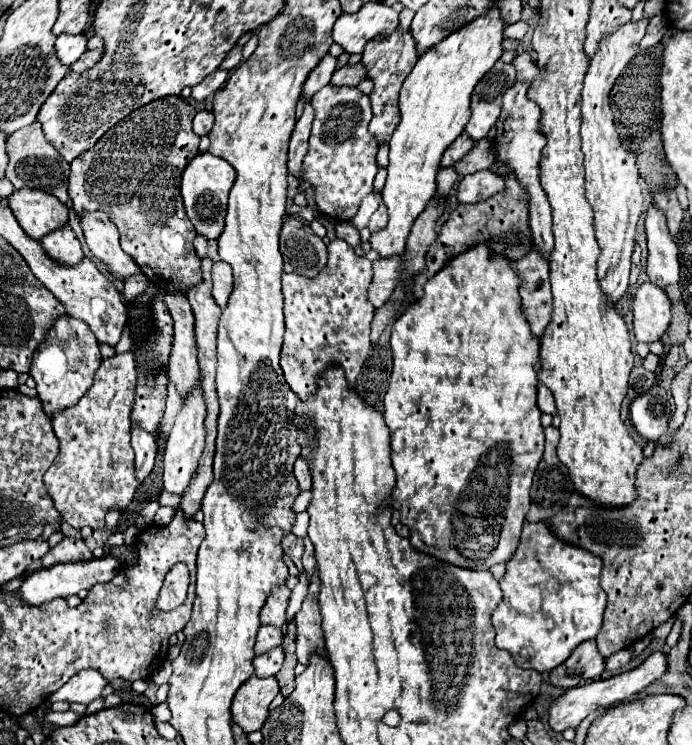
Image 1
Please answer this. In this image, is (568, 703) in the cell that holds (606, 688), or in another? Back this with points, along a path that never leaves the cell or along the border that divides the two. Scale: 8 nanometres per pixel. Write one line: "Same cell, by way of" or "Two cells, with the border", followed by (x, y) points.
Same cell, by way of (585, 695)

